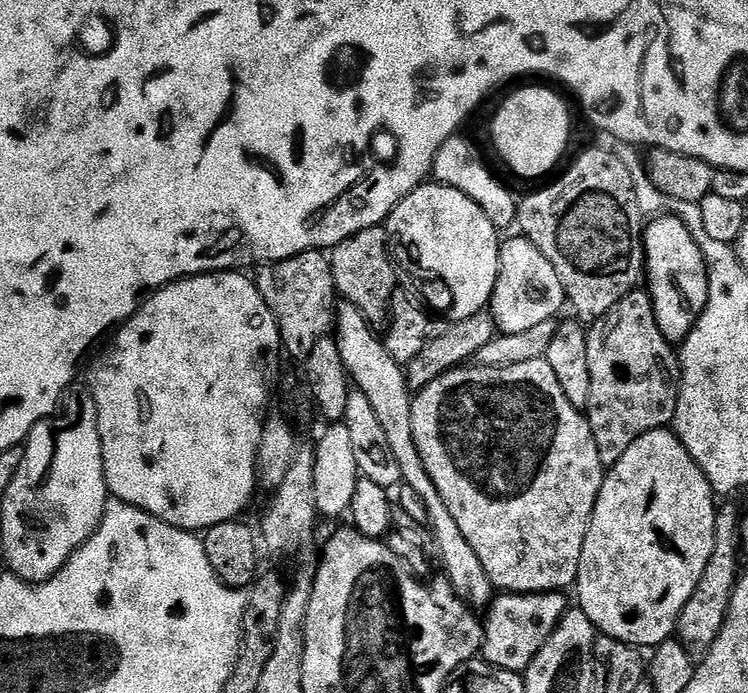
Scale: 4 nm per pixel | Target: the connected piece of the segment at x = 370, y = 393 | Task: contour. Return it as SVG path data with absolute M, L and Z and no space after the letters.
M341 303L336 310L334 339L341 351L342 362L349 381L355 391L366 394L370 406L374 406L374 414L378 414L378 423L386 430L386 442L390 442L390 450L398 461L401 481L418 498L422 498L424 512L428 515L427 527L431 531L434 548L440 551L440 560L444 563L447 583L452 585L456 596L463 604L473 610L487 609L492 603L494 589L482 562L478 562L478 554L466 542L458 522L454 522L454 514L450 514L446 502L442 502L442 494L438 494L438 486L434 486L434 478L426 474L426 466L422 462L422 454L418 454L418 446L414 442L414 426L412 425L412 402L408 378L405 369L386 350L383 339L375 336L373 325L352 304Z

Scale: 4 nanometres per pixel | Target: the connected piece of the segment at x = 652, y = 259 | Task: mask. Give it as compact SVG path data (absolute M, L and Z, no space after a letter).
M662 214L651 219L644 231L645 273L655 321L662 336L673 344L683 343L692 332L709 298L709 278L704 255L679 215Z

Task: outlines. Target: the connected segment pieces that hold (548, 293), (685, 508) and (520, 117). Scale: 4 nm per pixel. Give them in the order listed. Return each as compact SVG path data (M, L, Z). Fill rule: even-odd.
M516 234L513 240L505 239L500 246L498 282L490 305L497 329L503 334L522 334L522 330L530 330L547 320L556 320L560 316L560 307L565 307L565 304L562 282L558 282L558 274L554 274L554 266L550 266L542 250L520 234Z
M671 427L642 434L612 468L607 469L604 485L594 506L592 521L582 546L574 593L578 606L590 618L597 633L631 644L641 650L655 649L663 640L673 639L676 623L690 602L690 594L714 554L717 493L712 491L706 474L690 458L683 442Z
M520 88L504 100L492 120L492 144L504 164L516 176L536 180L564 156L572 136L572 116L564 100L548 88Z

